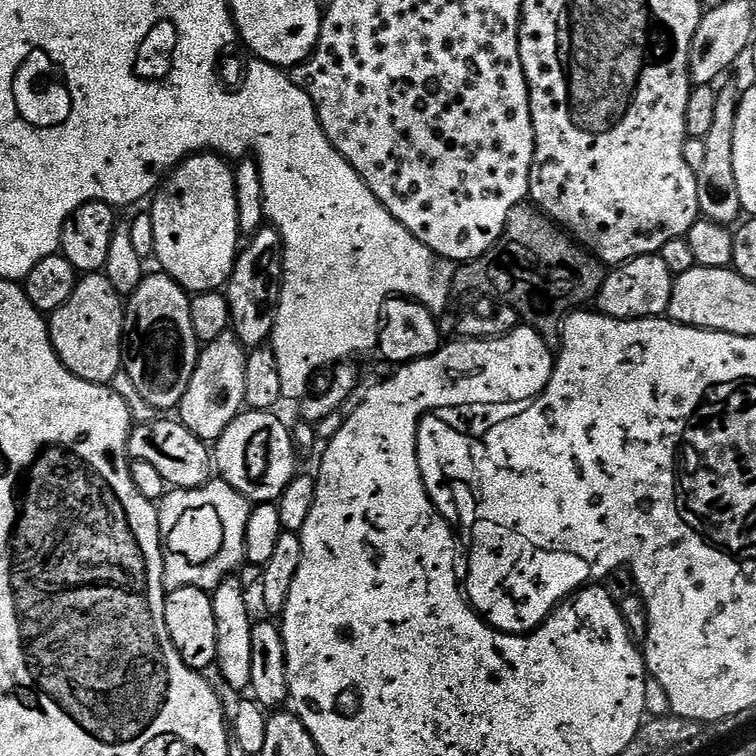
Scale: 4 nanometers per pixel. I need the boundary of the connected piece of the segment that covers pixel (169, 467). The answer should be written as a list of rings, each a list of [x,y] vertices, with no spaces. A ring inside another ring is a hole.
[[[179,419],[156,420],[153,424],[137,423],[128,439],[128,455],[132,460],[150,462],[164,479],[165,485],[176,490],[200,490],[214,476],[214,452],[199,440]]]

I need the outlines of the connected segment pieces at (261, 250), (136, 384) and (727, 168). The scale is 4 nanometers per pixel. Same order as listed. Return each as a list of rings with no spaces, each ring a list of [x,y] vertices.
[[[265,226],[243,245],[237,255],[232,277],[226,285],[226,295],[232,322],[231,331],[245,349],[267,345],[278,318],[280,287],[284,281],[284,243],[277,228]]]
[[[163,274],[145,275],[144,281],[126,300],[124,331],[126,333],[126,373],[131,380],[131,387],[152,408],[179,409],[182,398],[186,394],[186,386],[190,386],[190,378],[194,378],[194,370],[200,361],[202,345],[194,334],[194,322],[190,318],[192,301],[189,293],[177,280]]]
[[[732,88],[722,89],[720,98],[716,104],[714,103],[713,126],[702,139],[702,145],[705,146],[702,180],[706,187],[700,193],[700,210],[707,219],[725,226],[735,225],[744,212],[742,198],[738,192],[738,182],[734,178],[734,126],[737,107],[738,92],[736,94]]]

